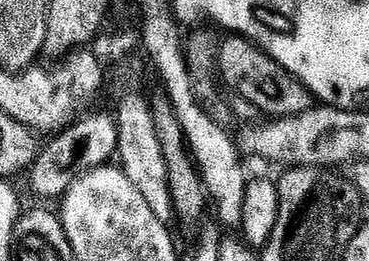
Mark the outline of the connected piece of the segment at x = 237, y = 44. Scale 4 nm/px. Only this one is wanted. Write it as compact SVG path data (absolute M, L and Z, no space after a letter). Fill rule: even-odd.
M230 34L218 45L218 76L233 95L246 99L259 113L267 112L267 117L281 118L304 114L312 107L312 97L308 89L294 76L290 76L270 56L261 52L255 44L243 36Z

